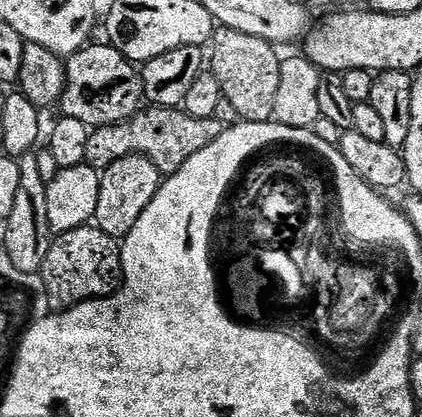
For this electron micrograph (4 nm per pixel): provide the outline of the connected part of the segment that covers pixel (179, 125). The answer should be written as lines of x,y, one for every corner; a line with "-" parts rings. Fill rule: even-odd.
149,105
147,108
141,109
140,113
134,115
129,122
95,127
88,136
84,161
87,165
93,166
95,170
102,172
106,168
110,168
110,164
114,164
114,160
122,160
131,154
140,154
144,158
149,158
160,169
161,175
167,176
178,172
178,168
182,168
182,164
186,164
186,160
190,160
190,156
194,156
194,152
202,152
202,148
206,148
214,140
218,140
218,136
222,136
224,130
225,126
216,117
190,116
183,108

